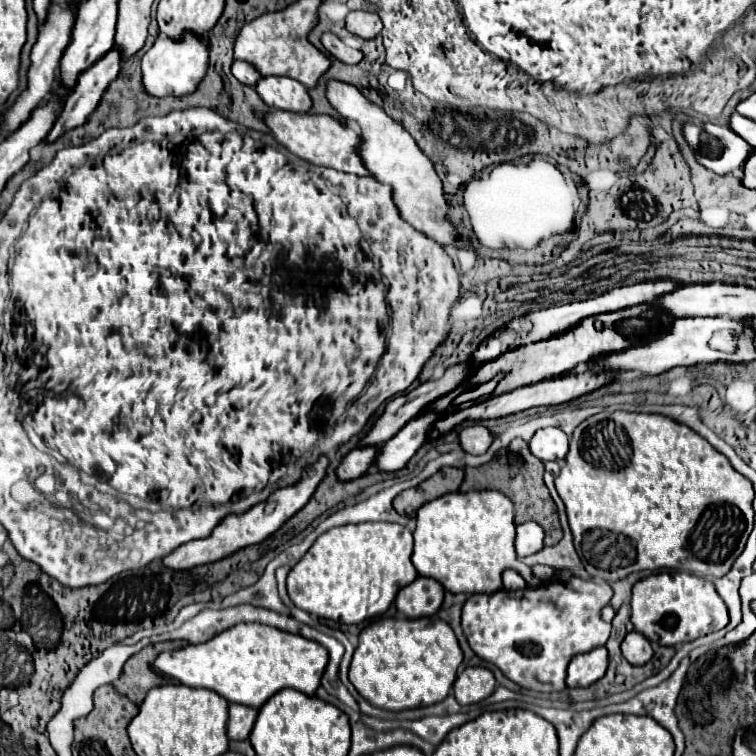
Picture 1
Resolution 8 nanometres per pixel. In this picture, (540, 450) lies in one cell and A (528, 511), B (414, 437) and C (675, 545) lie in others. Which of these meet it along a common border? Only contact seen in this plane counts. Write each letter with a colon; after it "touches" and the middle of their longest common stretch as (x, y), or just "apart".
A: touches (534, 454)
B: apart
C: touches (568, 449)

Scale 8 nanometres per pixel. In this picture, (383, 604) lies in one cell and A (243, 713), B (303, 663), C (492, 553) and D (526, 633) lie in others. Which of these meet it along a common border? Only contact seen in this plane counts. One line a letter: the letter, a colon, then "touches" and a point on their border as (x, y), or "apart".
A: apart
B: apart
C: touches (412, 553)
D: apart

